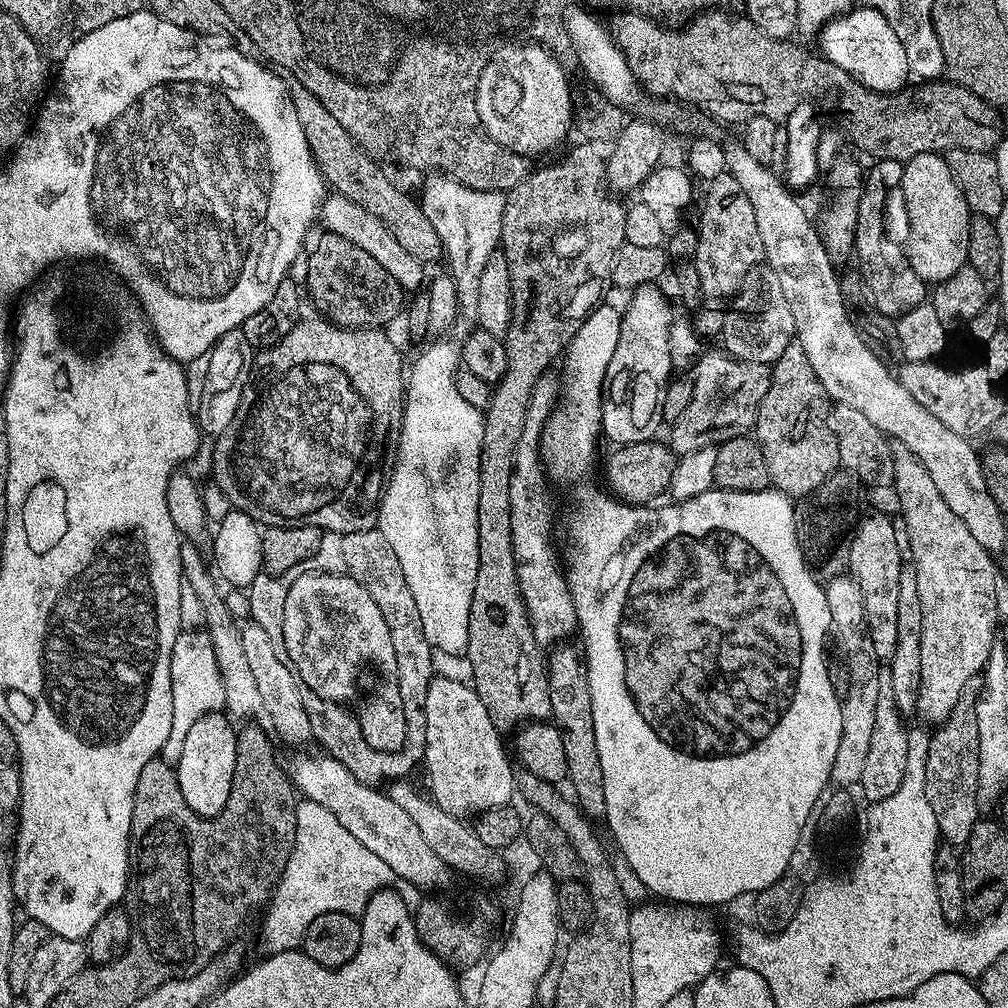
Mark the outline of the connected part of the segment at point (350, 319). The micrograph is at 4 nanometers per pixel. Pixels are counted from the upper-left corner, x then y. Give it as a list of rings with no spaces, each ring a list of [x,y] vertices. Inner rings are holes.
[[[324,232],[306,259],[310,262],[308,278],[316,311],[329,321],[341,326],[388,326],[384,324],[399,314],[406,299],[404,289],[362,250],[362,246],[354,246],[354,242],[346,242],[346,238],[338,238],[333,232]]]

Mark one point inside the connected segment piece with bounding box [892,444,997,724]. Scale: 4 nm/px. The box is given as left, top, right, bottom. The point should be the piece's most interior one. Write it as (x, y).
(956, 578)

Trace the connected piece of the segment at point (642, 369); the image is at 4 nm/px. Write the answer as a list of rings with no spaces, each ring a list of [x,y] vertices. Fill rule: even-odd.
[[[655,283],[643,284],[631,293],[628,305],[623,305],[620,318],[618,346],[610,357],[610,366],[606,366],[604,390],[600,406],[600,426],[603,435],[613,440],[613,445],[633,444],[653,439],[656,431],[662,428],[660,402],[664,398],[664,388],[673,379],[674,369],[670,362],[670,326],[674,319],[672,304],[664,297],[664,292]]]

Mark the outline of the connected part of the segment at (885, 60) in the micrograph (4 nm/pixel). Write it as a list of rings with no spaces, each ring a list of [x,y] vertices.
[[[863,6],[851,9],[845,16],[837,17],[821,31],[823,57],[832,61],[868,89],[882,94],[903,89],[910,78],[906,50],[882,14]]]

